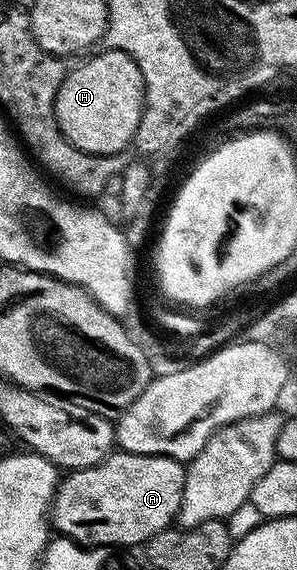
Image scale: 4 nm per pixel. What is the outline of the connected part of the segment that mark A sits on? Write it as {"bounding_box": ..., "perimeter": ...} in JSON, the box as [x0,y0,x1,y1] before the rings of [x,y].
{"bounding_box":[50,450,187,550],"perimeter":[[[116,450],[97,466],[68,471],[60,479],[55,501],[51,503],[50,523],[60,537],[84,546],[110,546],[124,550],[130,544],[146,545],[156,534],[172,527],[178,517],[186,473],[187,469],[180,461],[168,456],[146,456]]]}

